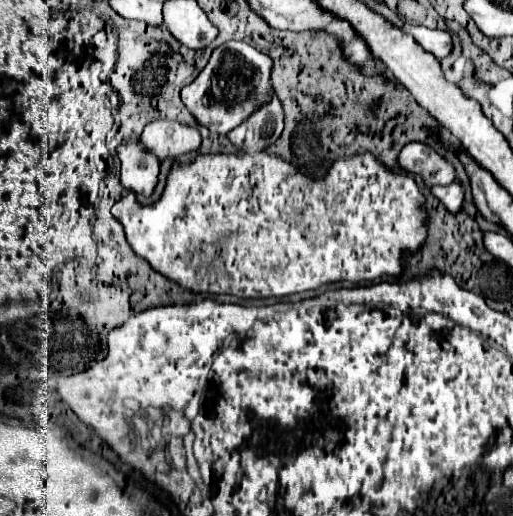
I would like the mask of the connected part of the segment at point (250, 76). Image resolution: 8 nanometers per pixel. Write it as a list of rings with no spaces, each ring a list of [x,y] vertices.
[[[229,41],[217,47],[199,77],[181,89],[181,99],[203,127],[225,135],[241,125],[259,105],[269,101],[269,89],[271,59],[245,41]]]

